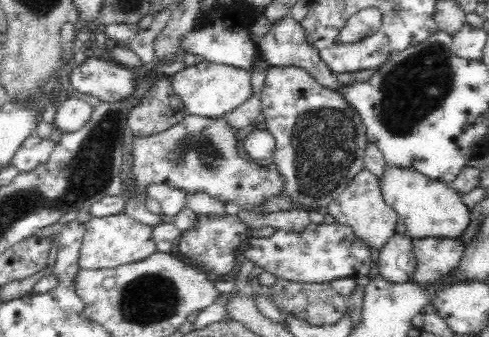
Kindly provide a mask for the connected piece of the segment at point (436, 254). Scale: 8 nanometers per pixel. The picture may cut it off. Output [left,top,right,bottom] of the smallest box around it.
[411,237,464,287]

